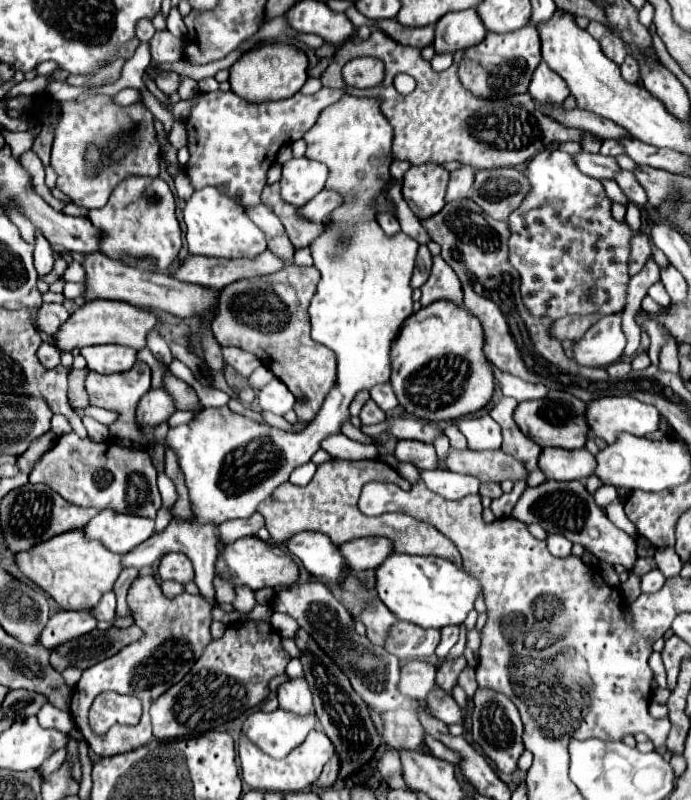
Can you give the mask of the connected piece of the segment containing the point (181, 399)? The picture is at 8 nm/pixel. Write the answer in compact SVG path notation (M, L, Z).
M169 370L165 376L165 390L175 398L175 406L177 410L185 410L185 408L197 408L199 400L193 388L189 388L183 380L175 378Z

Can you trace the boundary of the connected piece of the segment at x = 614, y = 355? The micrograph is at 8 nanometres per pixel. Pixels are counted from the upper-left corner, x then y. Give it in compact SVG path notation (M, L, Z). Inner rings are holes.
M611 314L593 324L585 336L575 342L575 360L581 366L609 366L621 360L625 350L625 334L621 330L621 316Z

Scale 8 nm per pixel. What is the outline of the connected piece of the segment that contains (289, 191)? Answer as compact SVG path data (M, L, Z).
M291 158L283 164L281 196L285 202L303 206L325 188L329 168L309 158Z

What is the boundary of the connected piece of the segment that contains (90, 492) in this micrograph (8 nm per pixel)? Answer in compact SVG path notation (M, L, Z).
M75 432L57 438L55 446L35 464L29 482L43 482L77 506L111 508L121 514L149 518L155 518L161 508L157 470L147 450L123 448L111 440L95 444L91 438L79 438Z

